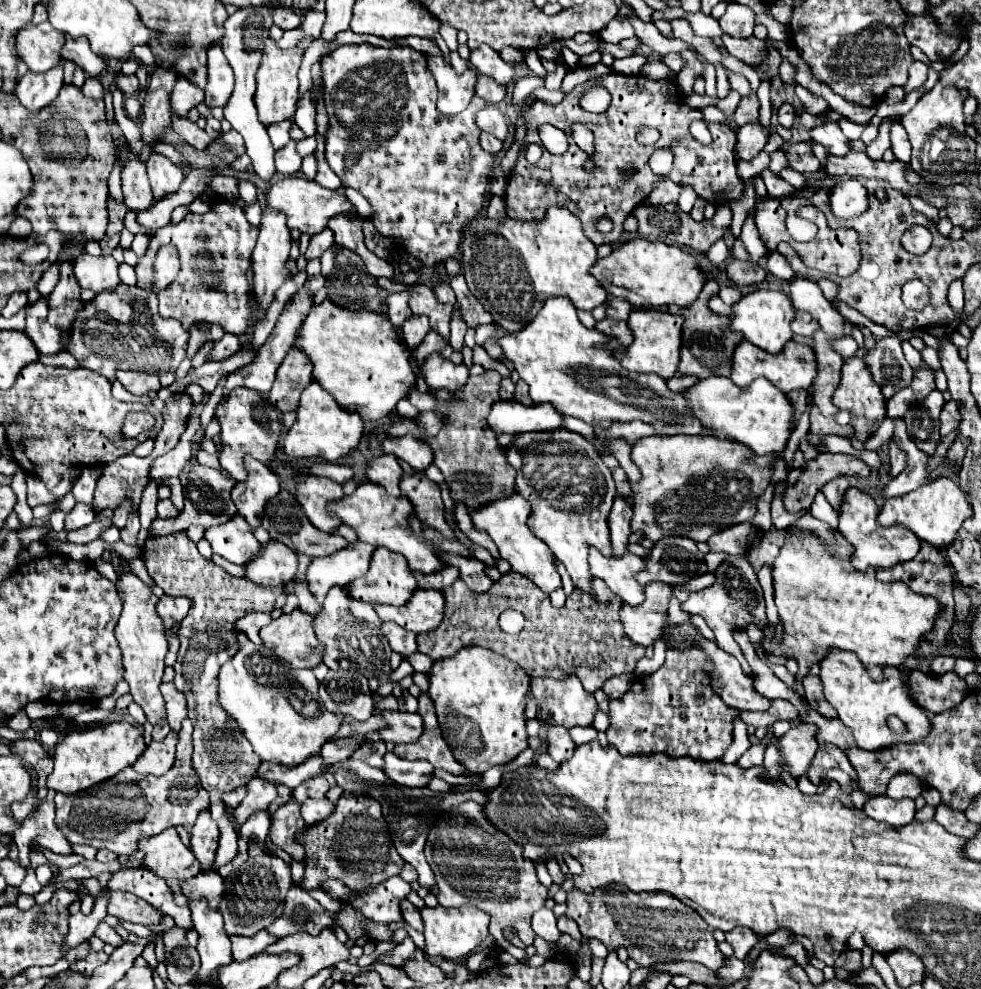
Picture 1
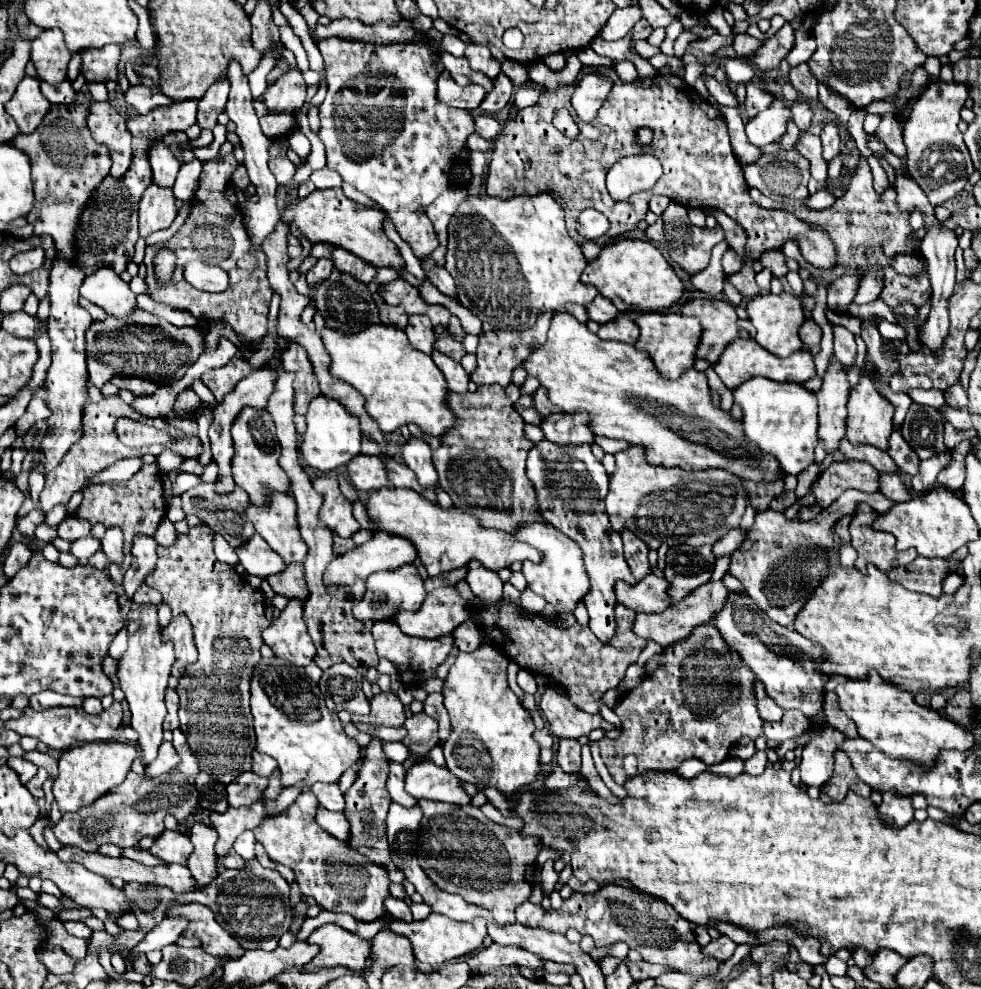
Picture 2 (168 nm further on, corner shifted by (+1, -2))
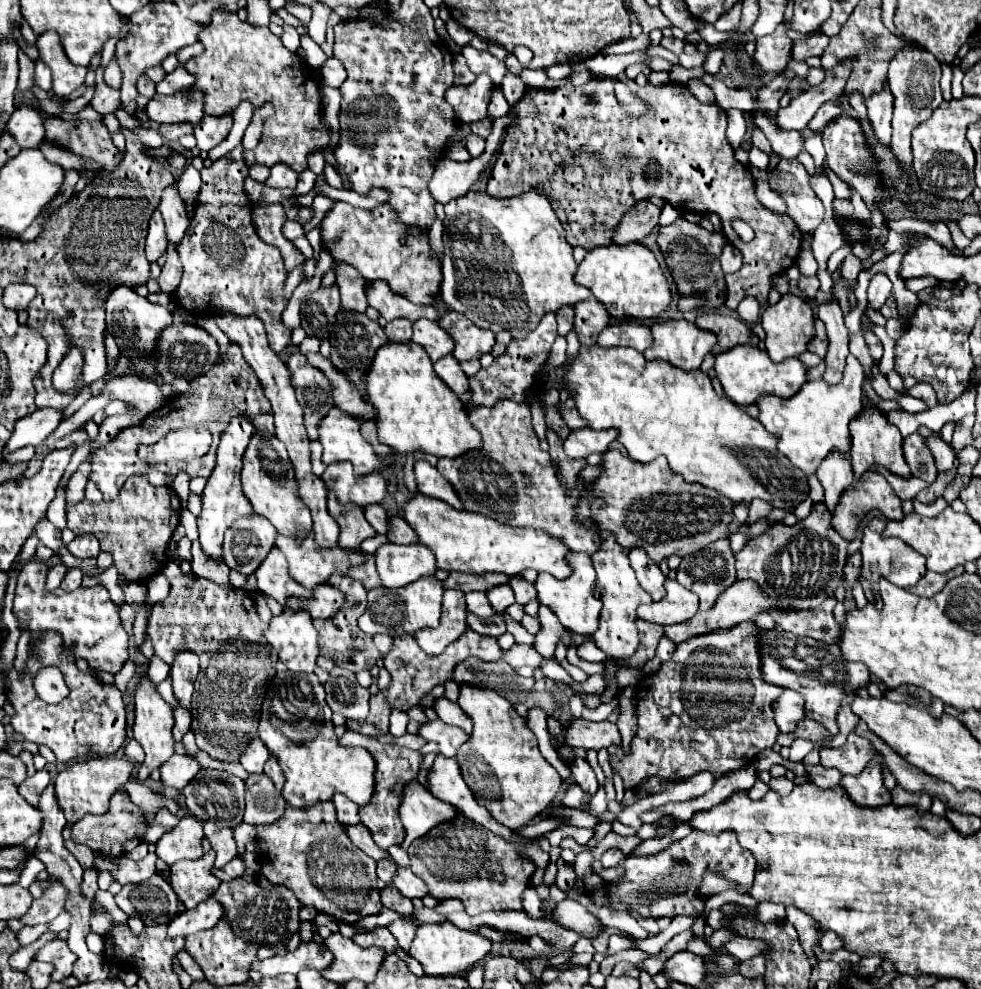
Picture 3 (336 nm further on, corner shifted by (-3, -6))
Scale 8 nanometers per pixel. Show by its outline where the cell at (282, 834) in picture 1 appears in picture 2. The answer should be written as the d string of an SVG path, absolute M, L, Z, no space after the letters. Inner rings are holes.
M306 789L298 799L280 815L264 819L254 835L274 863L288 865L296 873L298 887L304 897L312 897L322 909L334 913L348 913L358 921L374 921L384 909L384 899L390 895L390 879L384 867L372 863L364 855L358 855L346 841L334 839L328 831L320 829L314 815L320 807L316 795Z

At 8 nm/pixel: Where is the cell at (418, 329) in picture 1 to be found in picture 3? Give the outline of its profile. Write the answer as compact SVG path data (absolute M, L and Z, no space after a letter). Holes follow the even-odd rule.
M418 319L414 323L412 341L422 345L432 361L438 361L440 357L452 353L452 349L454 349L452 337L444 329L440 329L438 323L428 321L428 319Z

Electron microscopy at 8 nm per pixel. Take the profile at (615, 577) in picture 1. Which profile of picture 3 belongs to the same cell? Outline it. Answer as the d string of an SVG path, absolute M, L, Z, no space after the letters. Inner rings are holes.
M666 579L666 595L662 601L638 607L638 619L654 621L658 625L672 625L690 619L698 611L698 595L684 589L678 581Z

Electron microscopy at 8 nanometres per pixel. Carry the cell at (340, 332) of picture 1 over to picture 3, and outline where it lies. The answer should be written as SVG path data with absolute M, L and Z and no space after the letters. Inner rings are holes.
M418 343L382 345L364 373L364 385L370 403L376 407L378 441L390 445L396 453L424 449L436 457L458 457L482 447L482 439L468 421L464 405L436 375L430 357Z

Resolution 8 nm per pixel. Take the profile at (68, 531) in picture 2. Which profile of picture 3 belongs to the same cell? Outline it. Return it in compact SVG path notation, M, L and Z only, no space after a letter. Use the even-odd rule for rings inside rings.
M84 535L84 537L76 537L72 543L68 543L68 551L80 559L96 557L100 553L100 543L94 535Z

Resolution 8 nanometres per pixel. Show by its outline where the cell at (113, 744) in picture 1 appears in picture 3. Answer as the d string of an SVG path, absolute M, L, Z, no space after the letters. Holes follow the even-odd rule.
M112 755L110 757L90 757L86 761L72 763L64 771L60 771L56 781L54 781L54 789L56 789L58 803L64 809L66 821L76 823L84 815L102 815L102 813L106 813L108 807L110 807L110 799L112 799L114 791L130 779L132 771L134 771L132 761L112 757Z

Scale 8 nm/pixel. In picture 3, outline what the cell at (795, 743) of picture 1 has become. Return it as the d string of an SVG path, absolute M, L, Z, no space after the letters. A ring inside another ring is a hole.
M850 733L842 749L820 749L820 765L836 767L842 775L858 775L858 771L864 771L866 763L876 755L870 741Z

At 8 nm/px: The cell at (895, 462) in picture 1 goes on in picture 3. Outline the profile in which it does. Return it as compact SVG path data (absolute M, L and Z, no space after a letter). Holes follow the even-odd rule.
M916 433L916 435L910 435L904 439L904 459L912 471L914 477L918 479L924 479L926 483L932 483L936 479L936 467L934 467L934 461L930 459L930 451L926 451L924 443L922 443L922 437Z

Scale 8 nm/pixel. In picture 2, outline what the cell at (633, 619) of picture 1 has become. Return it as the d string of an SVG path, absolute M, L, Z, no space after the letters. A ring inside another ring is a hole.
M710 581L702 587L698 587L692 595L688 595L684 601L680 603L674 603L672 607L668 607L666 611L662 613L656 613L656 615L646 615L646 613L638 613L636 615L636 621L634 621L634 633L638 637L644 637L648 641L656 641L658 645L662 647L670 647L672 643L680 641L680 639L686 639L686 635L690 635L696 627L704 625L704 623L710 623L714 619L714 615L718 611L722 611L722 607L726 605L726 599L728 599L730 591L724 587L722 581Z

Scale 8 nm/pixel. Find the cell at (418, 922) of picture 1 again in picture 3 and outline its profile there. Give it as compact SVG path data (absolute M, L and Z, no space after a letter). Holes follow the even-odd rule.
M394 885L384 887L384 889L380 891L380 895L382 895L382 903L384 903L384 907L388 907L388 909L392 909L392 911L404 915L404 917L412 915L412 911L414 911L412 901L406 899L406 897L402 897L402 895L398 895L398 889L396 889Z

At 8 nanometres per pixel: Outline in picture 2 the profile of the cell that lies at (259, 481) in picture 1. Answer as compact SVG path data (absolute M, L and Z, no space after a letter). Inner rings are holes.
M274 493L268 507L250 505L246 509L246 517L254 523L256 533L262 535L278 555L282 555L286 565L304 563L308 547L298 531L294 497Z

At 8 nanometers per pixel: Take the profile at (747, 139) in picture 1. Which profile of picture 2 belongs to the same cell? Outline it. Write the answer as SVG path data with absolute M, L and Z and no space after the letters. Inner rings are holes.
M774 99L774 103L766 111L758 113L754 119L746 123L746 135L752 145L764 147L786 133L786 125L790 119L790 107L784 105L784 101Z

